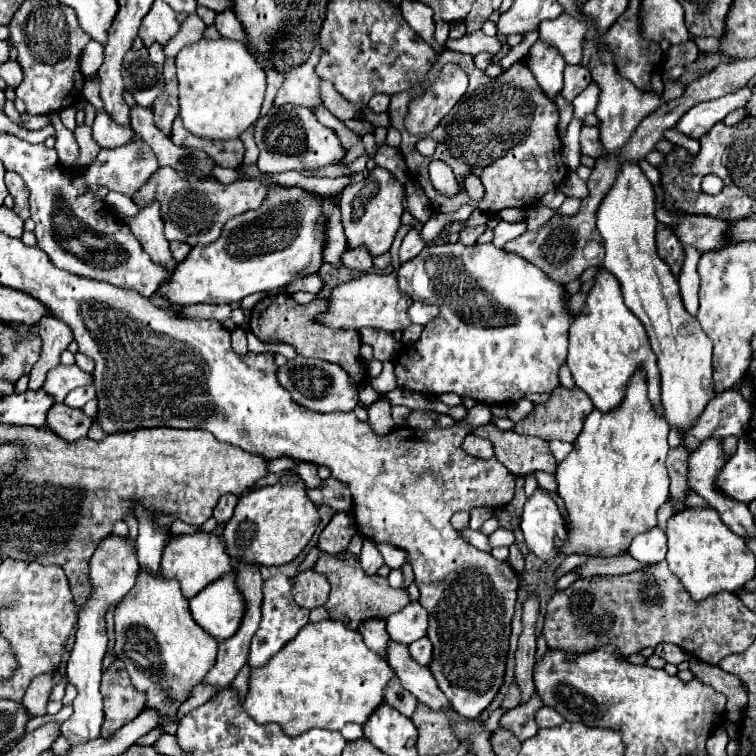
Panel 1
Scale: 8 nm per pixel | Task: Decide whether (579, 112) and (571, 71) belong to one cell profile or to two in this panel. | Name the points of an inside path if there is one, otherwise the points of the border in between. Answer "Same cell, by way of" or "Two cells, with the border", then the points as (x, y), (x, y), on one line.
Two cells, with the border (571, 103), (582, 90), (585, 90), (590, 85), (591, 81)

